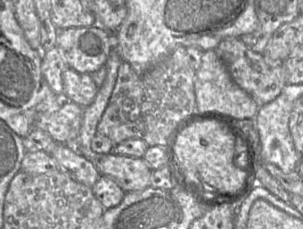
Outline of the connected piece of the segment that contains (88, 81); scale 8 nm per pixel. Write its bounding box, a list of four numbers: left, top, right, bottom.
[62,68,99,108]

